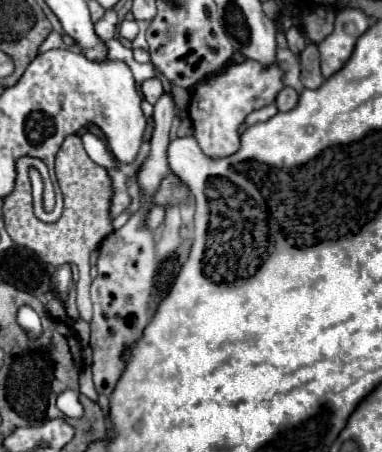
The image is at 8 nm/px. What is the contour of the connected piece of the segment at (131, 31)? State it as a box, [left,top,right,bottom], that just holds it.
[119,21,139,41]

